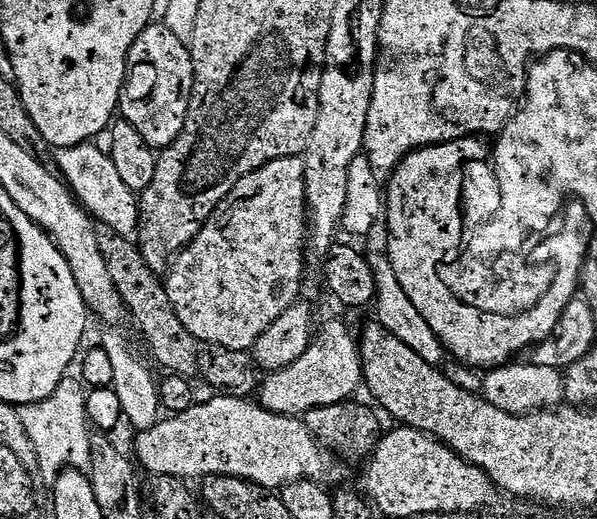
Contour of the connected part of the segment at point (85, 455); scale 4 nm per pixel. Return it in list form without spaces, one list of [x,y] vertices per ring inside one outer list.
[[[66,375],[47,399],[16,406],[19,419],[27,430],[27,439],[31,439],[31,447],[35,447],[37,469],[46,477],[46,482],[56,481],[57,476],[65,469],[84,470],[93,458],[91,426],[89,417],[85,414],[86,396],[82,382],[76,376]]]

